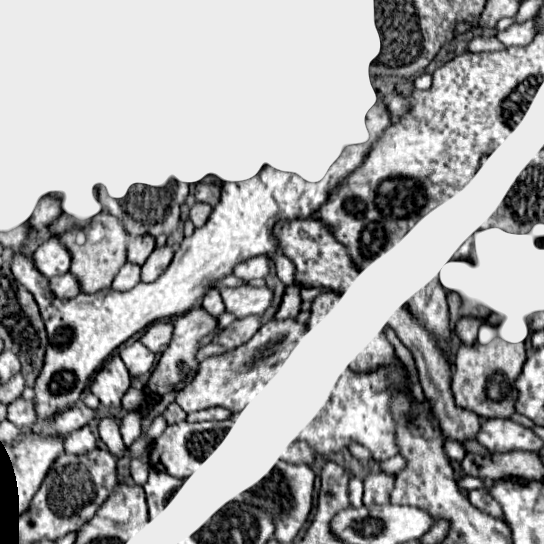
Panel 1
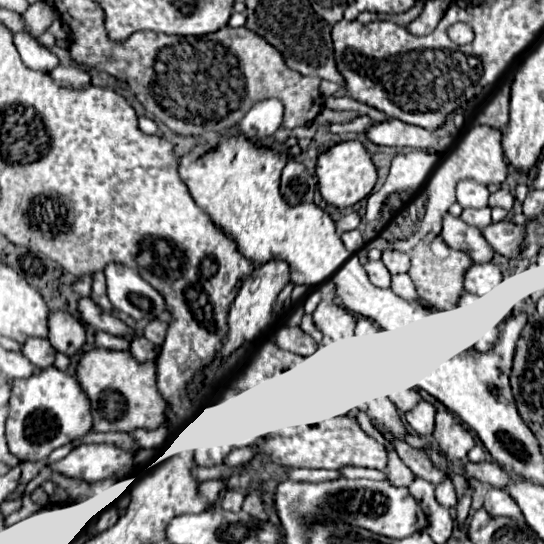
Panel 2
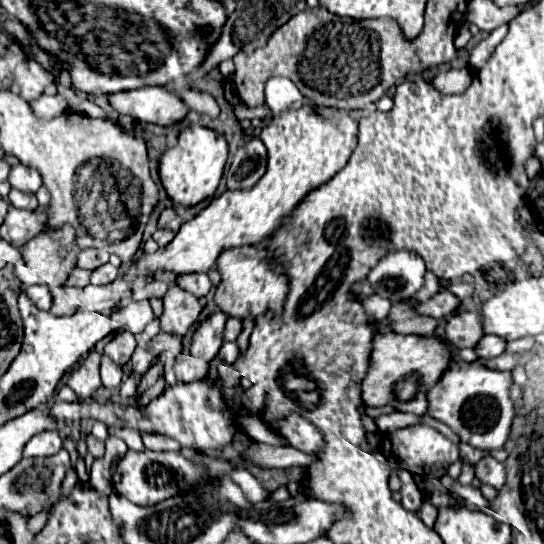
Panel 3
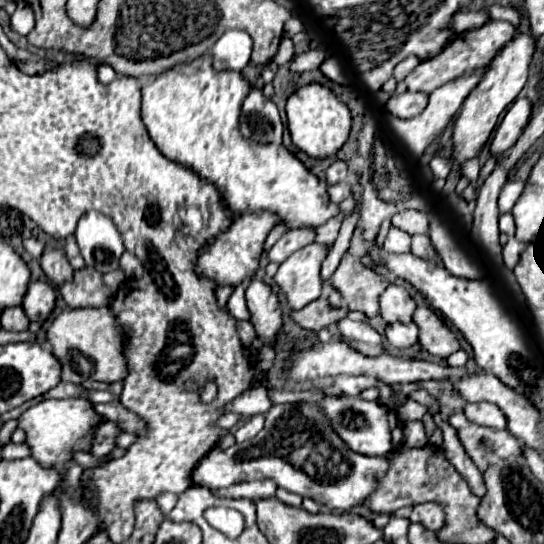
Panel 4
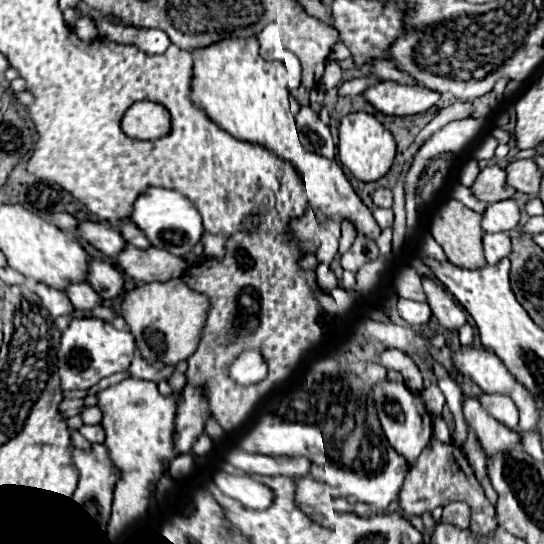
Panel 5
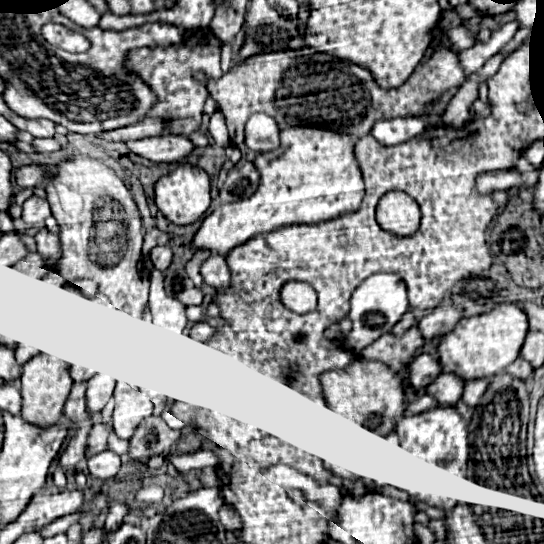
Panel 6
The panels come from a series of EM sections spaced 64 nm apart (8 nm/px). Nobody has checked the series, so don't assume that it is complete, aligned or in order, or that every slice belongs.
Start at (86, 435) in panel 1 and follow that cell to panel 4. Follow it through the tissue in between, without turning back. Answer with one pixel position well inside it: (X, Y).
(485, 415)

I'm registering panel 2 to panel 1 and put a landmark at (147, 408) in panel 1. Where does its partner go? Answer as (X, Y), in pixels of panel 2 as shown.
(421, 465)

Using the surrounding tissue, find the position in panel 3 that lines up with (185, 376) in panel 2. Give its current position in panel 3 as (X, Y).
(341, 355)

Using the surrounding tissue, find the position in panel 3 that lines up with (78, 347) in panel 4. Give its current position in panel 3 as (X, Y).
(405, 371)

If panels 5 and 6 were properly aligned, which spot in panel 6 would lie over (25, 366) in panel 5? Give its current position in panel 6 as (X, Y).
(499, 476)

